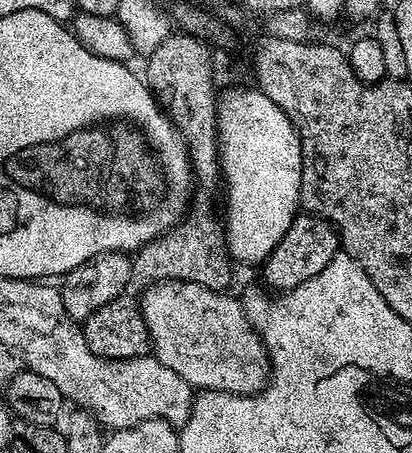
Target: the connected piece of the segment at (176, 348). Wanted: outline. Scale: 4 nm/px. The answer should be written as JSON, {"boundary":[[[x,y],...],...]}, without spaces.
{"boundary":[[[161,280],[157,284],[150,284],[141,294],[140,301],[143,322],[149,331],[149,343],[151,345],[152,355],[156,356],[159,362],[163,362],[163,366],[167,366],[167,370],[175,370],[175,374],[179,374],[179,378],[183,378],[183,382],[187,382],[194,390],[230,392],[236,396],[254,396],[255,393],[260,392],[269,382],[269,351],[266,350],[264,340],[254,330],[252,322],[247,318],[244,303],[238,297],[236,300],[235,297],[229,295],[230,293],[228,291],[212,292],[207,286],[203,286],[199,282]]]}

